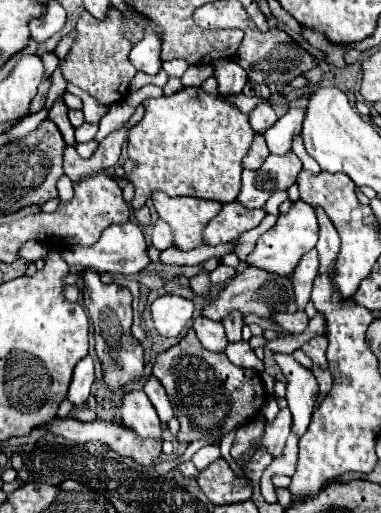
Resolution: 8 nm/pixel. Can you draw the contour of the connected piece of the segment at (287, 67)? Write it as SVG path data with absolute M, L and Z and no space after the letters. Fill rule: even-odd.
M247 28L245 38L237 48L235 60L241 64L241 68L249 76L249 82L253 84L289 84L299 74L305 74L307 70L317 66L317 60L279 28L271 28L265 34L257 28Z

